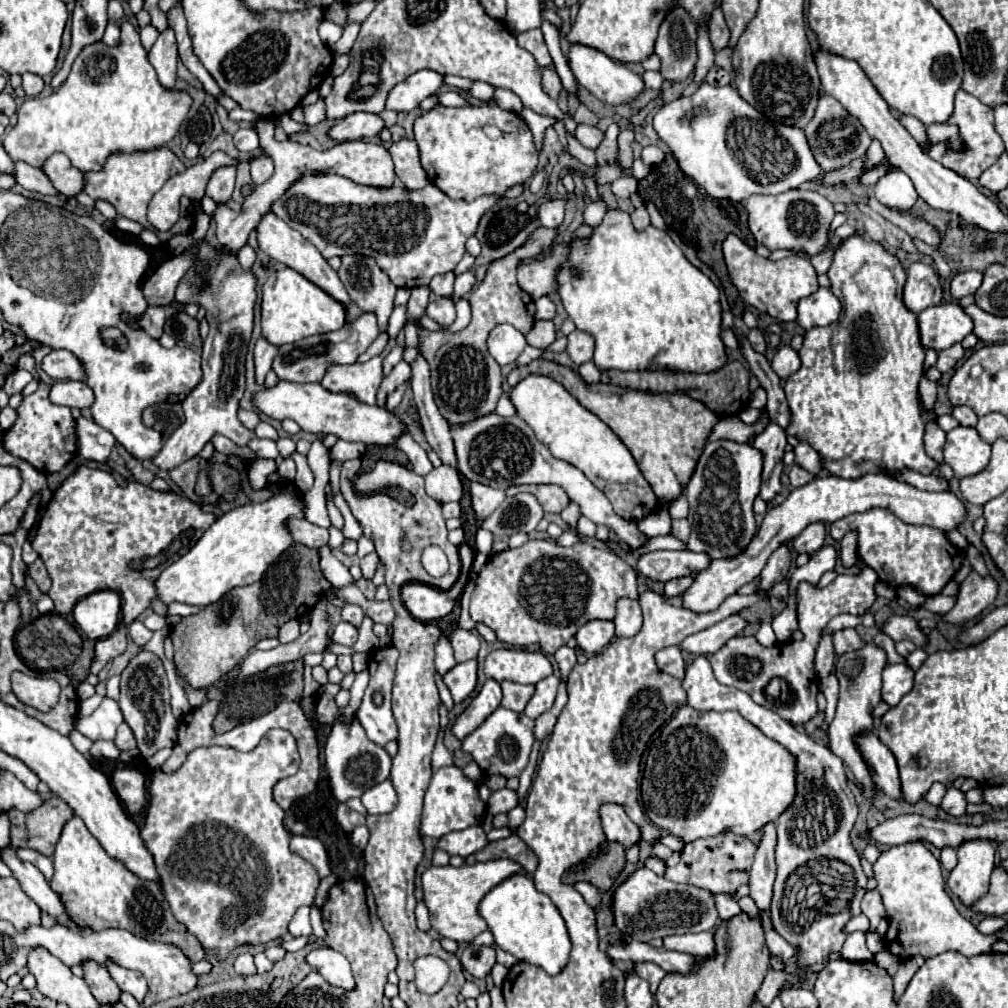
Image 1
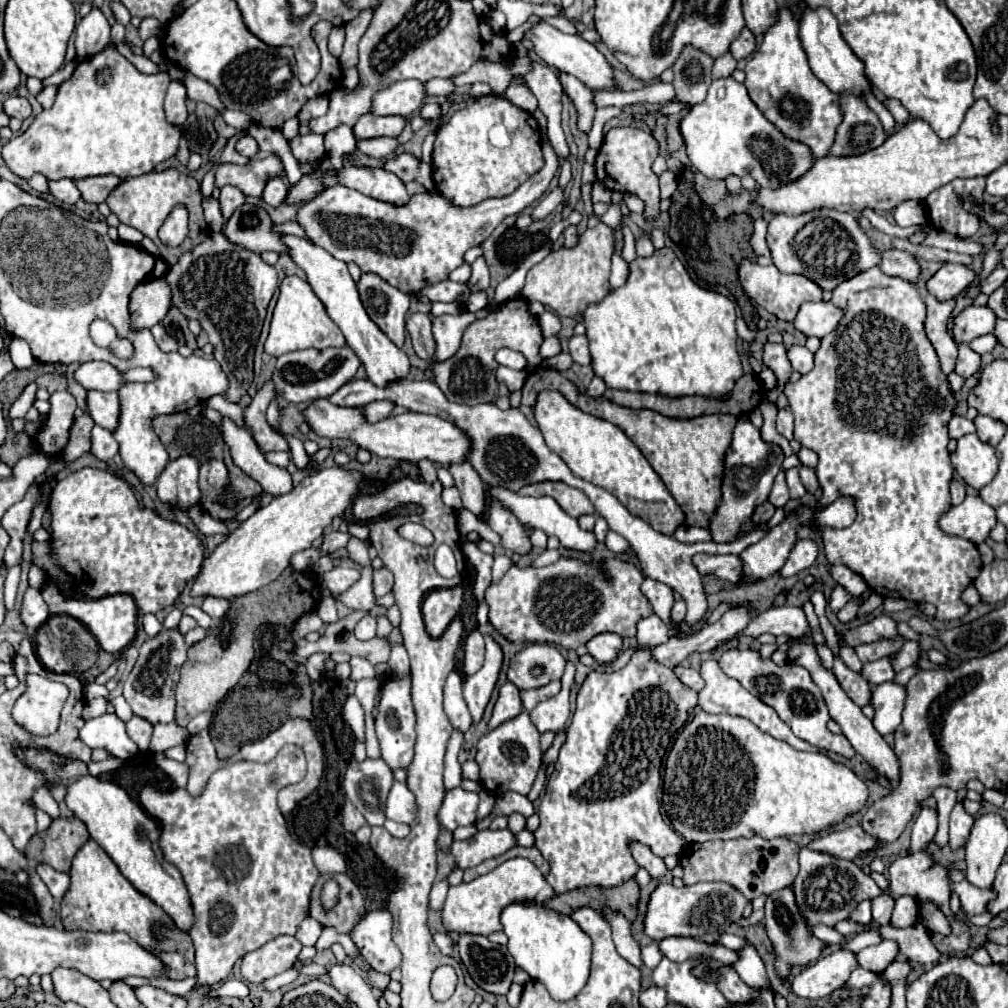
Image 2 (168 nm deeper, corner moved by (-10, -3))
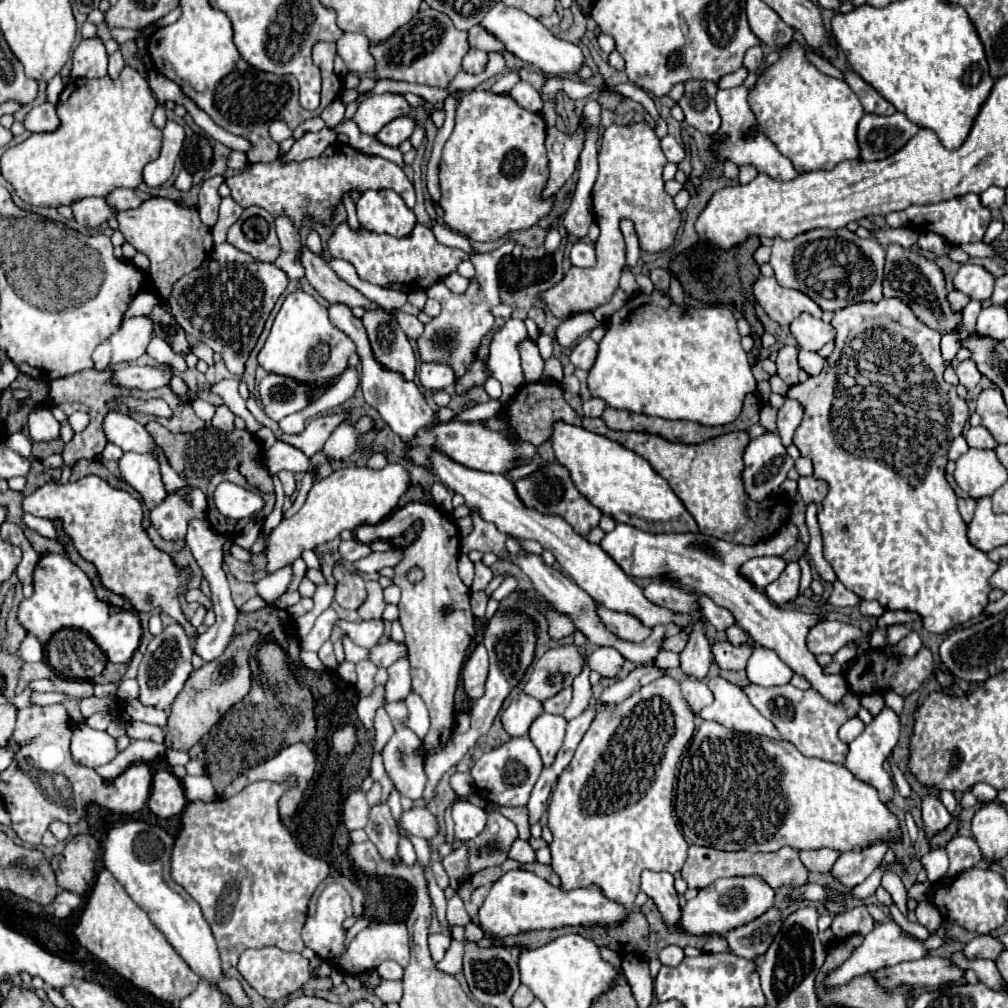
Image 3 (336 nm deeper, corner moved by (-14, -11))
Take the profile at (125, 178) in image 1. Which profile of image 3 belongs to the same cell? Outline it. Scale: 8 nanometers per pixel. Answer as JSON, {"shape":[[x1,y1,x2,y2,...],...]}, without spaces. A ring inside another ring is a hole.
{"shape":[[155,197,155,199,145,201,139,209,119,211,117,221,119,221,119,231,123,233,125,241,131,243,137,251,147,255,151,263,149,279,157,287,163,301,169,301,175,281,179,281,179,277,191,273,193,269,199,269,199,265,213,251,211,229,201,223,195,207,185,209,185,207,179,207,171,199]]}

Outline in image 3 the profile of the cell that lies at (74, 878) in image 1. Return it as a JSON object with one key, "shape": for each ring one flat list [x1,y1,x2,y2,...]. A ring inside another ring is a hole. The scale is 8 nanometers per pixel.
{"shape":[[107,869,97,873,87,905,75,927,75,937,89,953,107,963,115,973,161,1001,177,1005,183,997,189,997,199,983,199,977,177,955,165,935,149,921,147,913,127,895]]}

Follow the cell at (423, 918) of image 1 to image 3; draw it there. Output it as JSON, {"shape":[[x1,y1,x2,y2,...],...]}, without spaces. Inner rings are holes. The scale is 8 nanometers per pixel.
{"shape":[[463,843,459,849,453,849,447,857,441,859,449,879,451,879,451,887,457,889,463,881,463,871,467,867,467,843]]}

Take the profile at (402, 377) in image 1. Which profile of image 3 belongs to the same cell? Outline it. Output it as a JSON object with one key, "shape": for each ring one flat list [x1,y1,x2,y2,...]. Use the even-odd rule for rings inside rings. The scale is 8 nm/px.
{"shape":[[369,415,361,417,355,425,347,425,347,423,341,423,327,439,325,447,323,447,323,455,327,459,335,459,335,461,341,461,341,459,347,459,349,455,353,455,355,447,357,447,357,441,359,441,359,435,363,433,369,433,373,429,373,419]]}

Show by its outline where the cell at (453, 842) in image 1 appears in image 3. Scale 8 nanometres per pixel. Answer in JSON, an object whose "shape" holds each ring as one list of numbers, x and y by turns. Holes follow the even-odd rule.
{"shape":[[517,839,517,841,511,845,509,857,515,859,515,861,519,861,519,863,533,863,533,861,535,861,535,849,533,849,527,841]]}

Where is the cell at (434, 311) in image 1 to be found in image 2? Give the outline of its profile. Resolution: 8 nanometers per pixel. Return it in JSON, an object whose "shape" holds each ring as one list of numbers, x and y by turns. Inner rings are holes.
{"shape":[[485,308,475,313,465,311,459,315,433,317,433,335,435,335,435,343,437,343,437,353,435,353,437,359,443,361,443,359,449,359,451,355,455,355,467,325,478,318,487,317,490,312,491,309]]}

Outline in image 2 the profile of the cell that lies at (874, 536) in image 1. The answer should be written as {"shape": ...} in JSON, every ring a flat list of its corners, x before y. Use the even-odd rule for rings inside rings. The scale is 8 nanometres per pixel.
{"shape":[[881,267,875,269,865,269,863,273,857,273,855,277,839,283,833,289,833,299,835,305,839,305,843,309,843,321,845,327,837,327,833,333,829,333,827,337,821,339,821,347,815,353,815,367,803,375,797,383,787,383,785,385,785,395,789,399,789,407,793,411,795,417,795,439,803,445,813,449,819,455,819,465,815,467,817,477,819,477,819,485,823,489,823,497,819,499,819,505,827,505,831,501,835,501,841,495,851,495,855,499,857,505,857,519,853,521,851,527,847,529,831,529,831,527,819,527,821,535,823,535,823,547,825,547,825,555,833,565,847,565,851,571,859,573,867,585,879,593,881,597,893,597,893,599,907,599,907,601,925,601,925,603,933,603,937,607,937,619,957,619,963,617,969,607,961,601,961,591,973,583,973,579,979,575,981,571,981,557,979,551,975,547,975,543,957,537,957,535,947,535,939,529,937,519,941,513,945,513,951,507,951,499,949,499,949,483,953,477,955,467,951,465,951,455,947,451,947,443,949,443,949,435,947,435,947,423,953,417,953,409,955,409,955,399,953,393,949,389,947,383,947,375,941,371,939,367,939,359,937,353,933,349,933,345,929,343,925,329,923,329,923,321,925,321,925,301,921,299,917,287,901,277,891,277,887,273,881,271]]}

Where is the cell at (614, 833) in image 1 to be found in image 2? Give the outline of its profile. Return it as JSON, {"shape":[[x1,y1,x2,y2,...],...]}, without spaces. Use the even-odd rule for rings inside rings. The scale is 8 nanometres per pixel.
{"shape":[[631,841,629,845,631,845,631,855,633,855,633,859,635,859,641,867,645,867,653,879,661,879,661,877,665,875,665,869,667,869,667,867,665,867,663,859,657,857,655,853,651,853,651,849,647,849,647,845,643,845,641,841]]}

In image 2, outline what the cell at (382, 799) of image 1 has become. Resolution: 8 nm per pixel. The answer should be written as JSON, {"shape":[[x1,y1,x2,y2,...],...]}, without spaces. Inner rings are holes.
{"shape":[[393,783,385,801,385,817,397,823,411,823,415,819,415,795,405,783]]}

